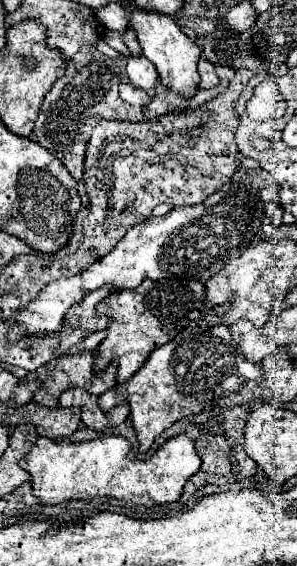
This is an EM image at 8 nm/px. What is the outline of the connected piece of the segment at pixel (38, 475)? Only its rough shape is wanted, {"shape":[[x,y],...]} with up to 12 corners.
{"shape":[[186,434],[146,460],[130,440],[38,438],[22,458],[44,504],[176,502],[202,458]]}

